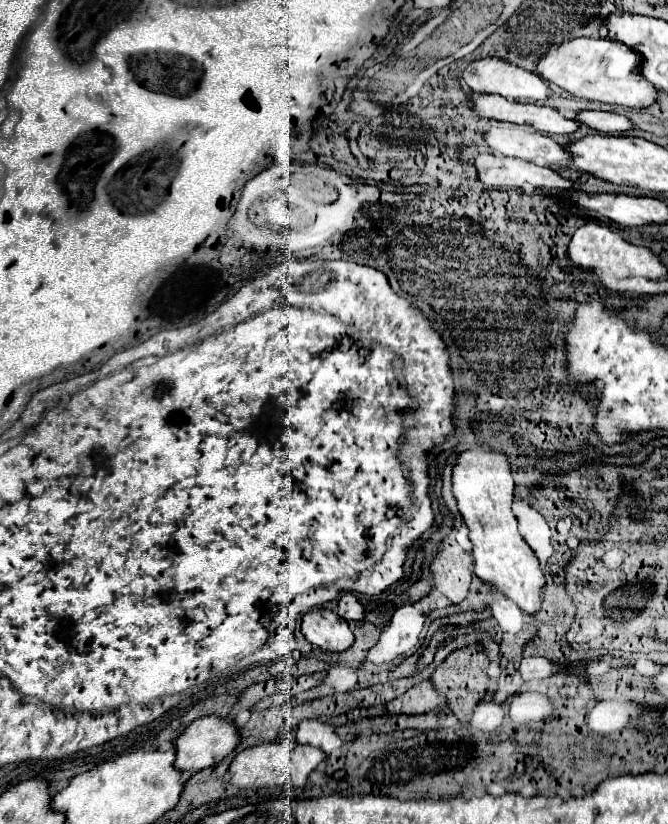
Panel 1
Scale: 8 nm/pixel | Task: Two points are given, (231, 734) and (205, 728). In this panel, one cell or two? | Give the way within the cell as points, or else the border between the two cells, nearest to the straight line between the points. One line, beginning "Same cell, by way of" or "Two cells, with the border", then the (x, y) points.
Same cell, by way of (217, 732)

